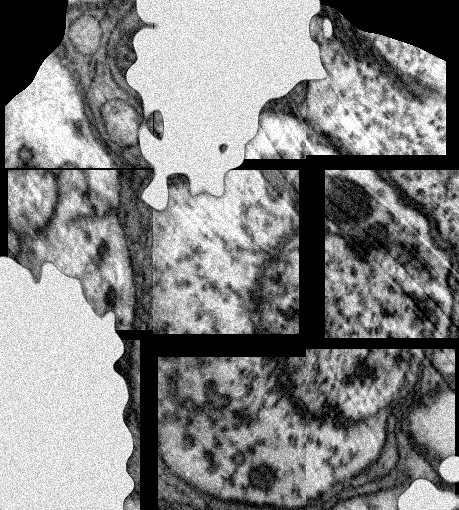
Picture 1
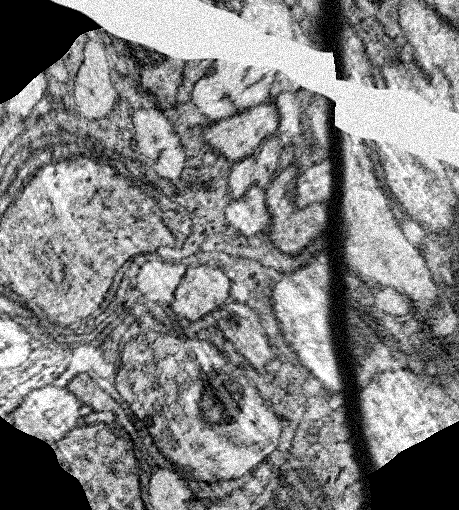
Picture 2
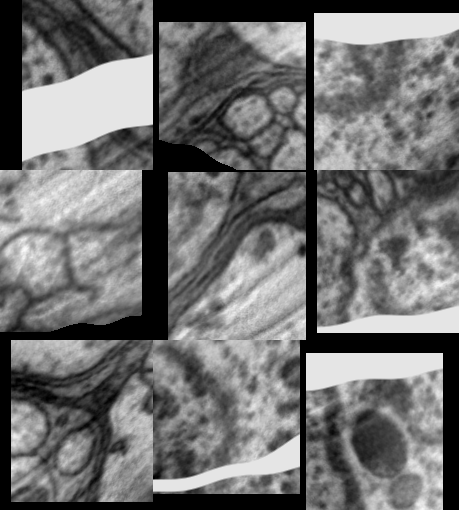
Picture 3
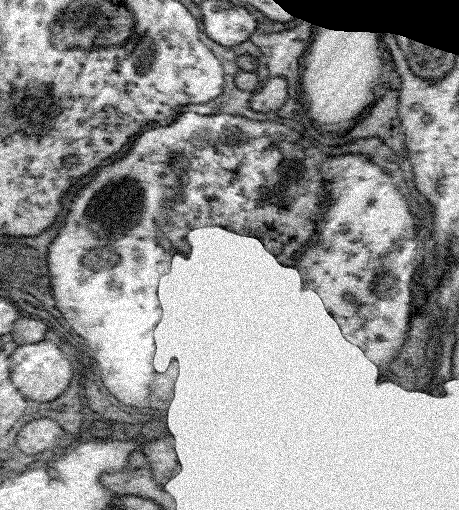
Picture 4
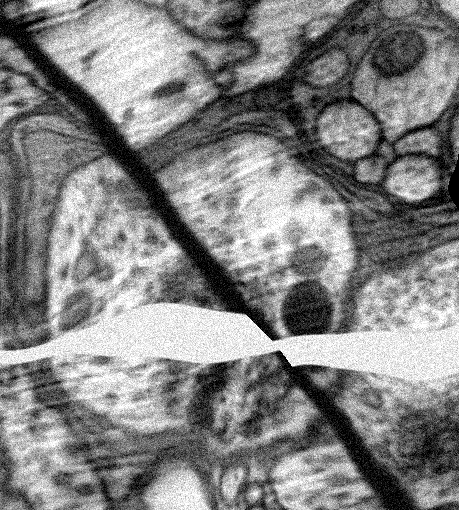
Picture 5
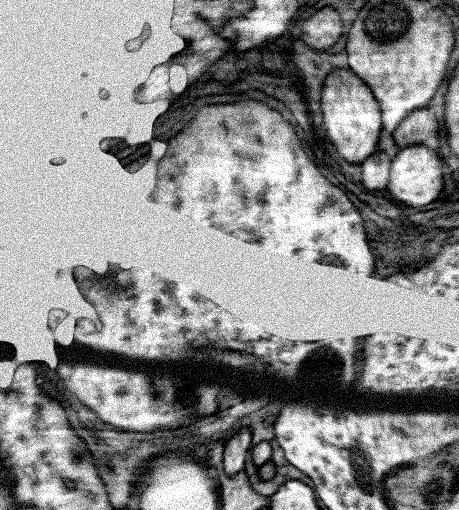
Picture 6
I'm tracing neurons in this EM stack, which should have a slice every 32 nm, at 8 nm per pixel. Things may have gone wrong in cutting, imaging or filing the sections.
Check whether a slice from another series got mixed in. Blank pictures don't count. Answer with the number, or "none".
2

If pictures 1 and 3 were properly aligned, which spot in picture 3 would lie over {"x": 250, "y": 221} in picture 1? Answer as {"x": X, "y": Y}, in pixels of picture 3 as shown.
{"x": 321, "y": 145}

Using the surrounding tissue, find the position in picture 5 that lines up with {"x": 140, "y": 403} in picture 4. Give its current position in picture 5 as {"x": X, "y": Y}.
{"x": 233, "y": 139}

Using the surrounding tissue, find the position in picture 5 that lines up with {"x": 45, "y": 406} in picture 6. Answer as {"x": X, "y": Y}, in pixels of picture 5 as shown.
{"x": 44, "y": 411}

